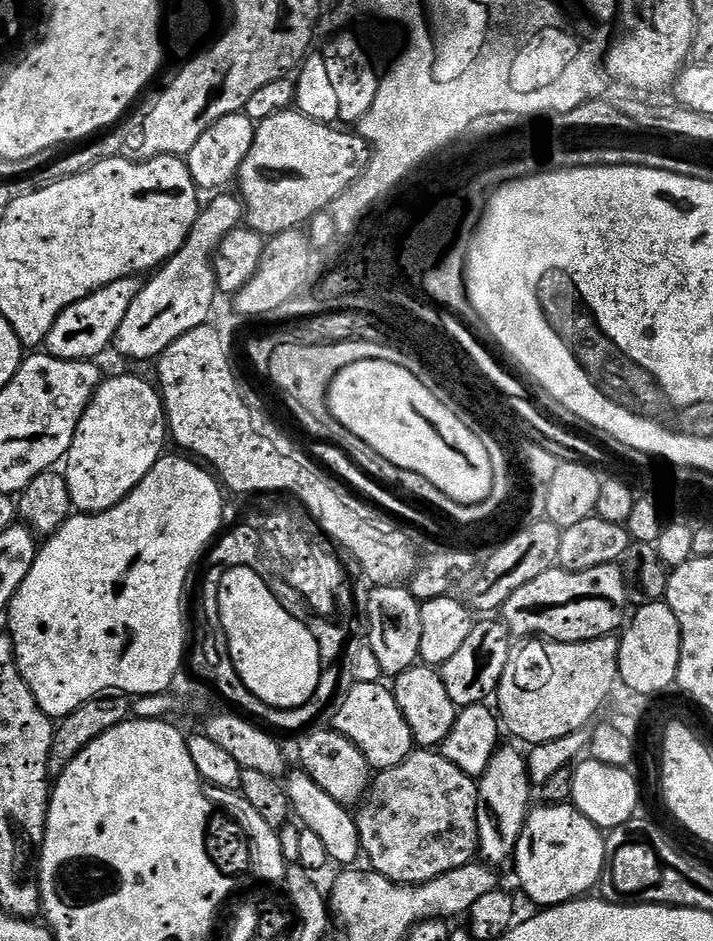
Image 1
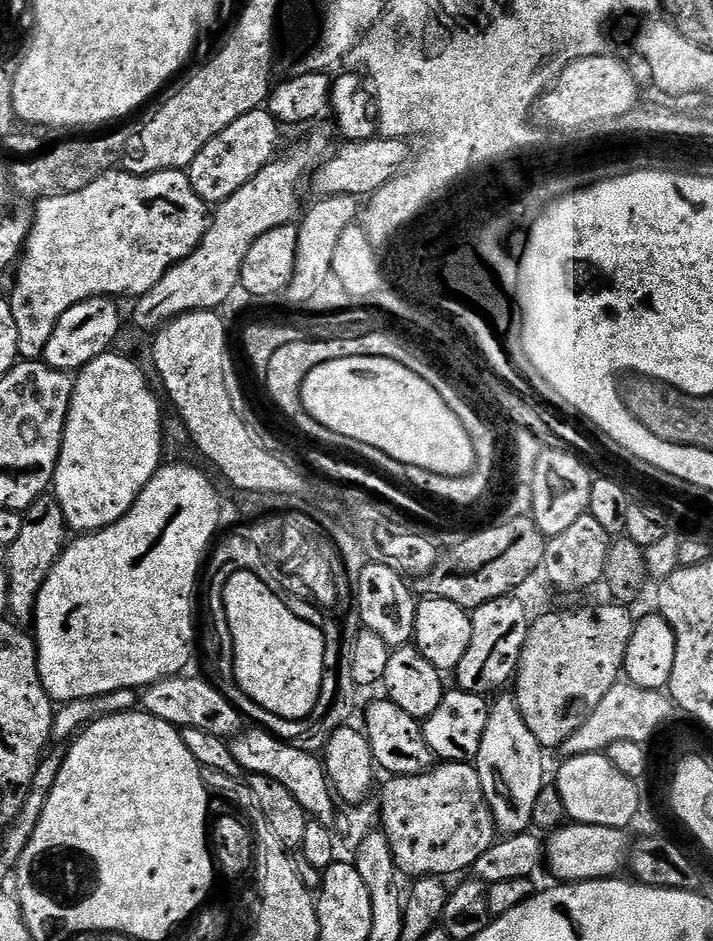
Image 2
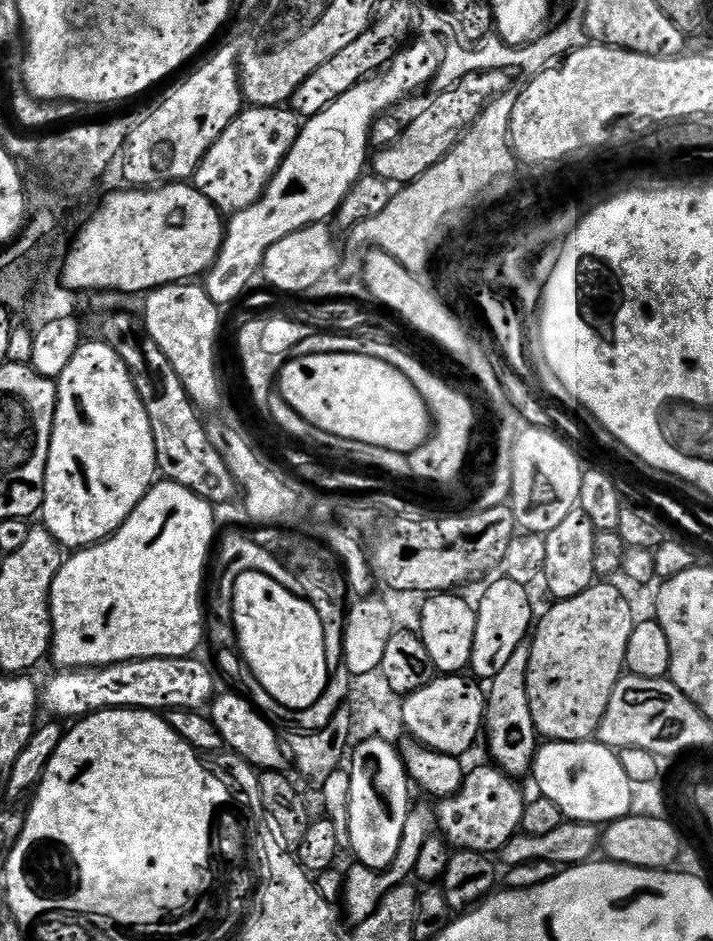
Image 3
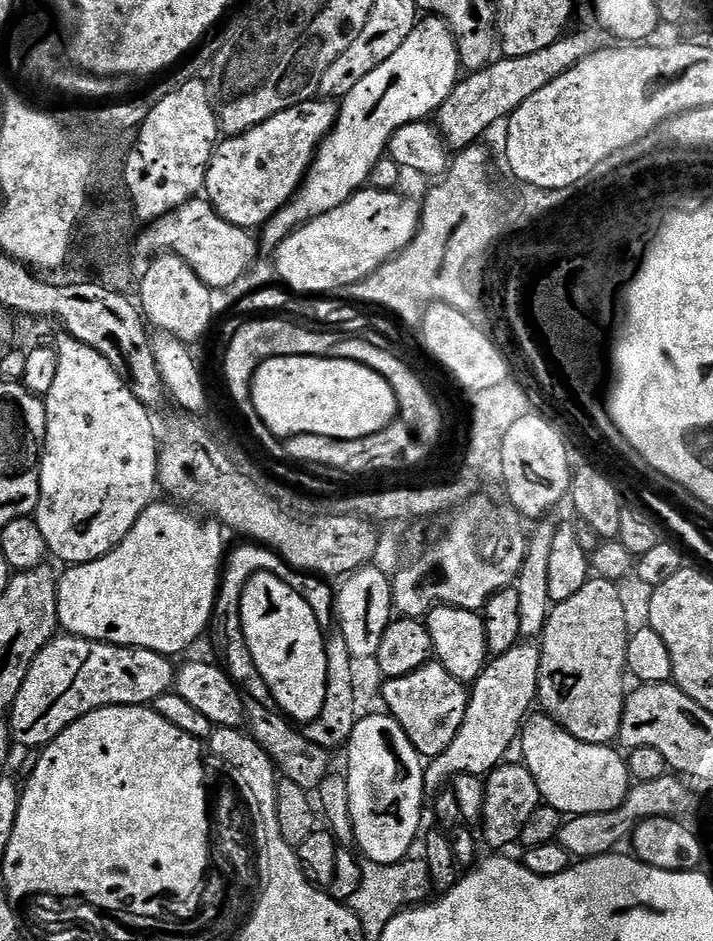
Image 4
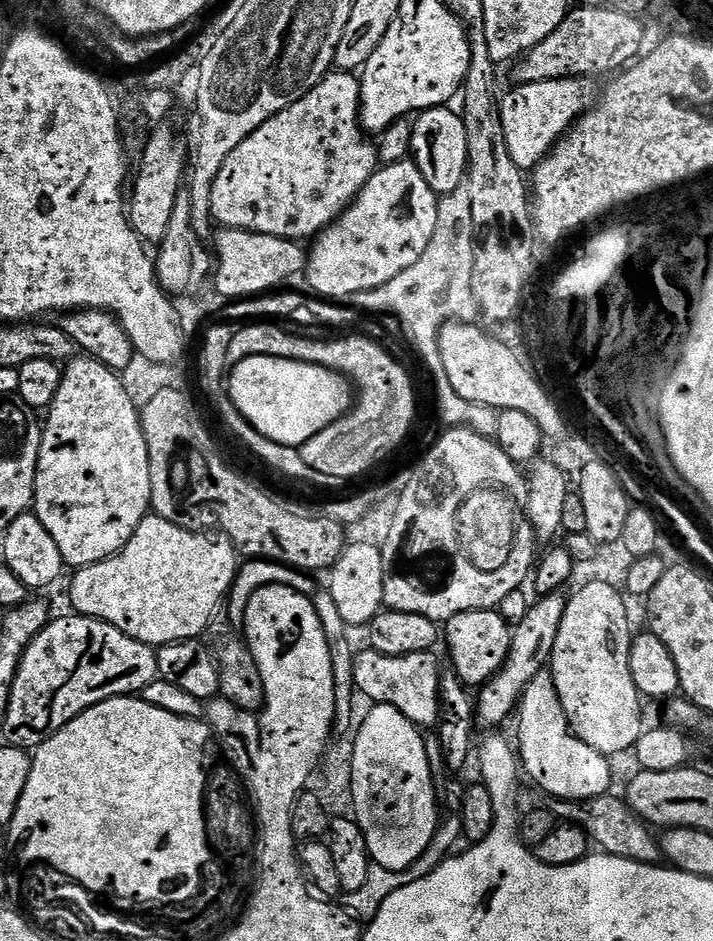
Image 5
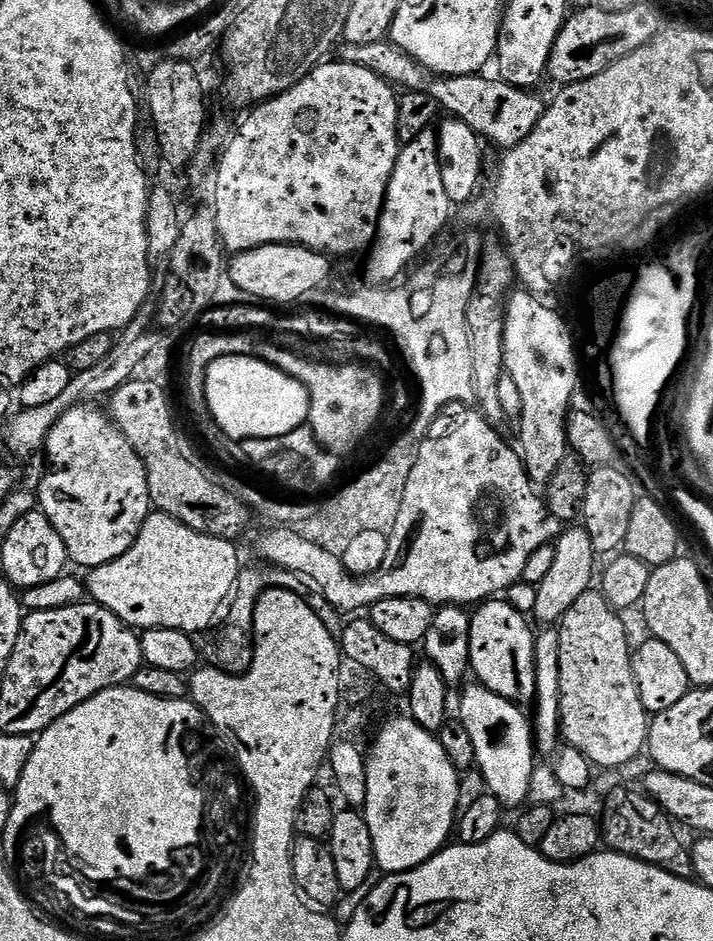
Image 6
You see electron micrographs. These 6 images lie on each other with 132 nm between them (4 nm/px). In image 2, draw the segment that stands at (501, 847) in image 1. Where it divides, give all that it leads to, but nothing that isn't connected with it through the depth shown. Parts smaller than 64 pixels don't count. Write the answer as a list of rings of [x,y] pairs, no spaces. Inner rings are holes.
[[[507,692],[497,695],[489,707],[486,731],[475,758],[487,804],[494,814],[496,829],[503,835],[531,829],[535,799],[546,786],[544,780],[544,749],[518,710],[515,697]]]

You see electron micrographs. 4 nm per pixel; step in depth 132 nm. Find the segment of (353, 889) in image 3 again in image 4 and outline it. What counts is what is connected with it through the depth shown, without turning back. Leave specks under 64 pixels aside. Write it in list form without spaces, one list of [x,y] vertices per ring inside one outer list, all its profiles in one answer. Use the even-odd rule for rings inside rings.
[[[524,640],[506,654],[493,657],[485,665],[479,678],[473,681],[466,716],[454,741],[446,751],[425,765],[425,799],[434,799],[451,783],[453,776],[482,778],[505,761],[508,750],[519,739],[523,723],[531,711],[531,704],[537,701],[539,695],[541,651],[537,643]]]

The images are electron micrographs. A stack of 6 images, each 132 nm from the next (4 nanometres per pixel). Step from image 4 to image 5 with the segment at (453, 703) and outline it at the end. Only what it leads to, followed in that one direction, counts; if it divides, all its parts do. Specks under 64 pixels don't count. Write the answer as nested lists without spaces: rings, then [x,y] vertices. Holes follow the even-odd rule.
[[[371,650],[357,651],[353,666],[355,691],[372,698],[375,705],[394,706],[417,728],[432,730],[440,723],[440,673],[441,665],[436,665],[435,651],[387,656]]]

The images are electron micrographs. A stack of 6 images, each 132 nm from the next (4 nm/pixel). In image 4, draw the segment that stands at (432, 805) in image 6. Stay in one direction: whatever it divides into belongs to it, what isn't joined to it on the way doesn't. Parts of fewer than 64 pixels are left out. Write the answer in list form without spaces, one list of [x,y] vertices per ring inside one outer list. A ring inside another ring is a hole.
[[[387,714],[361,715],[350,729],[347,747],[346,777],[353,832],[356,835],[355,847],[374,862],[398,863],[412,852],[412,843],[422,832],[420,815],[426,805],[425,761],[410,738],[406,738],[406,730],[402,730],[399,722]]]

